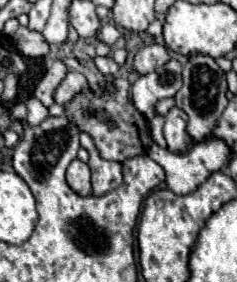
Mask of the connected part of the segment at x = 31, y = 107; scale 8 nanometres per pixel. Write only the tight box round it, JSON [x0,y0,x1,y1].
[26,98,48,126]

